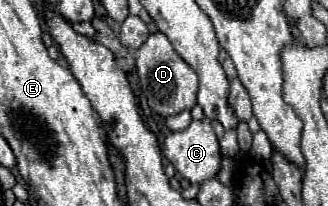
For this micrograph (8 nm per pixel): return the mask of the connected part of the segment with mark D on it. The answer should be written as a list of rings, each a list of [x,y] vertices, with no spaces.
[[[154,33],[146,43],[136,51],[136,69],[140,77],[140,87],[148,99],[148,105],[154,113],[162,117],[176,115],[180,111],[190,111],[196,105],[198,93],[198,75],[194,69],[172,49],[170,41],[162,33]]]

